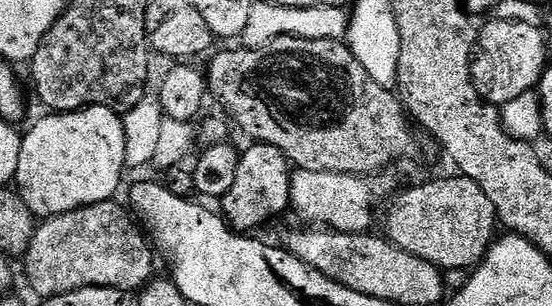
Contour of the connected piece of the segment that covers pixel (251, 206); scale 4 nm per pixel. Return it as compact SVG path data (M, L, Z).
M267 143L249 144L247 151L240 154L240 165L236 169L232 189L220 200L220 214L233 230L239 233L254 233L257 227L265 225L269 219L282 215L290 207L290 177L292 165L276 149Z

